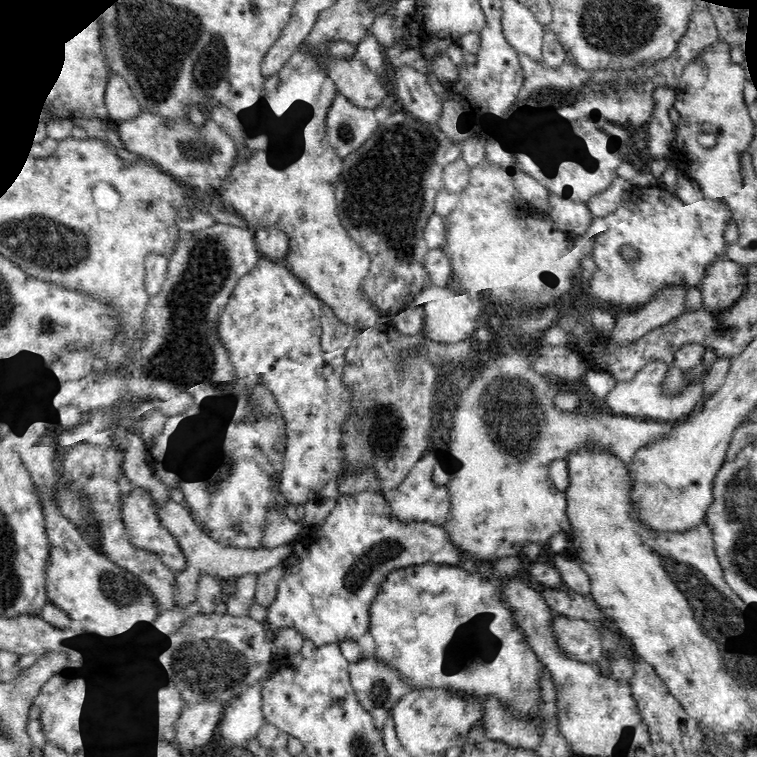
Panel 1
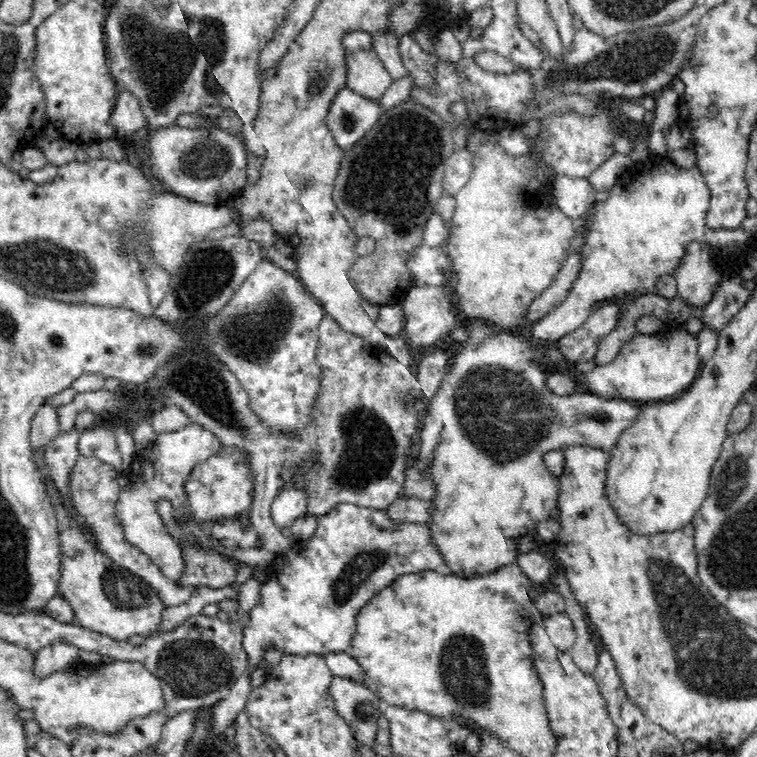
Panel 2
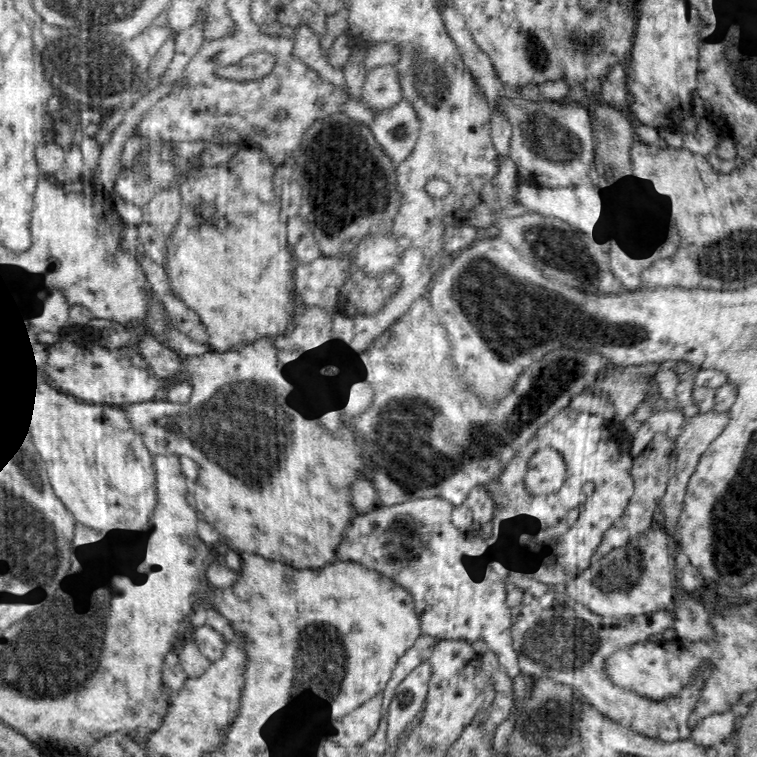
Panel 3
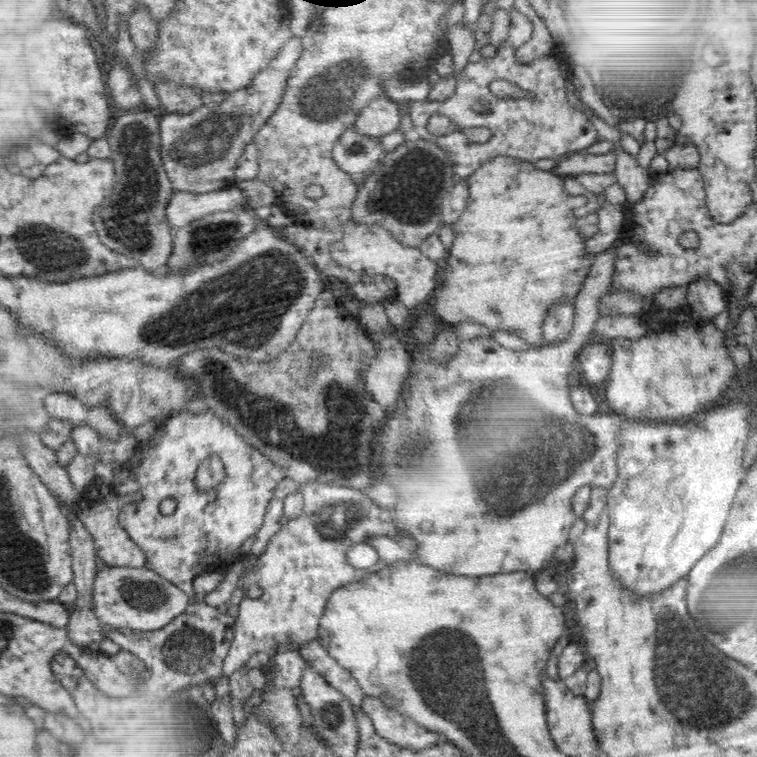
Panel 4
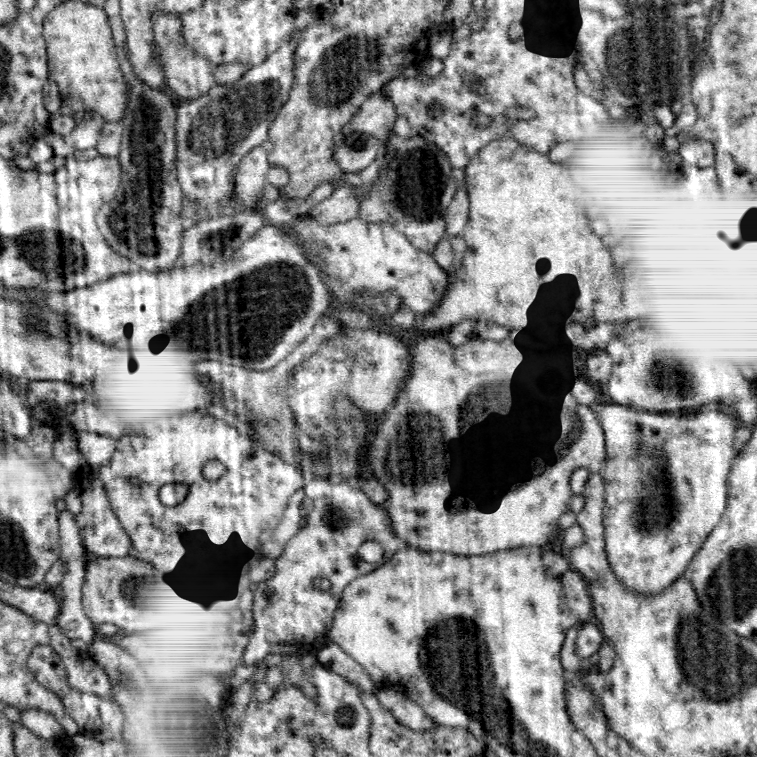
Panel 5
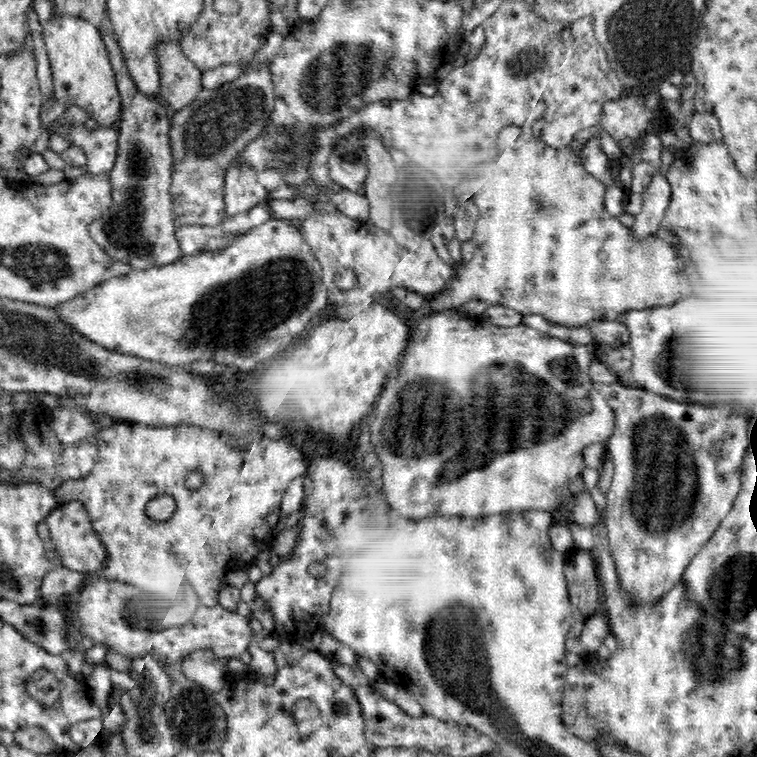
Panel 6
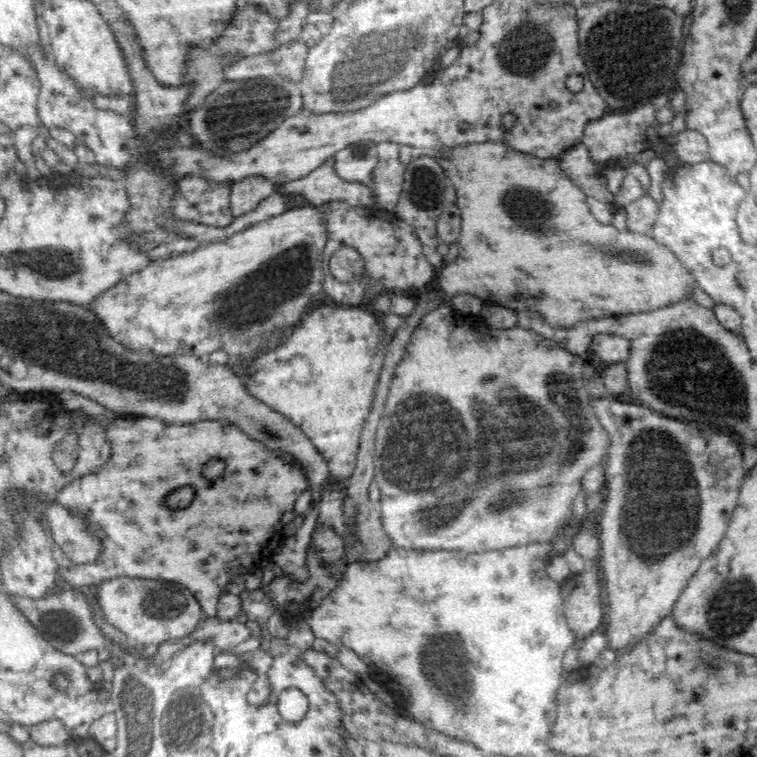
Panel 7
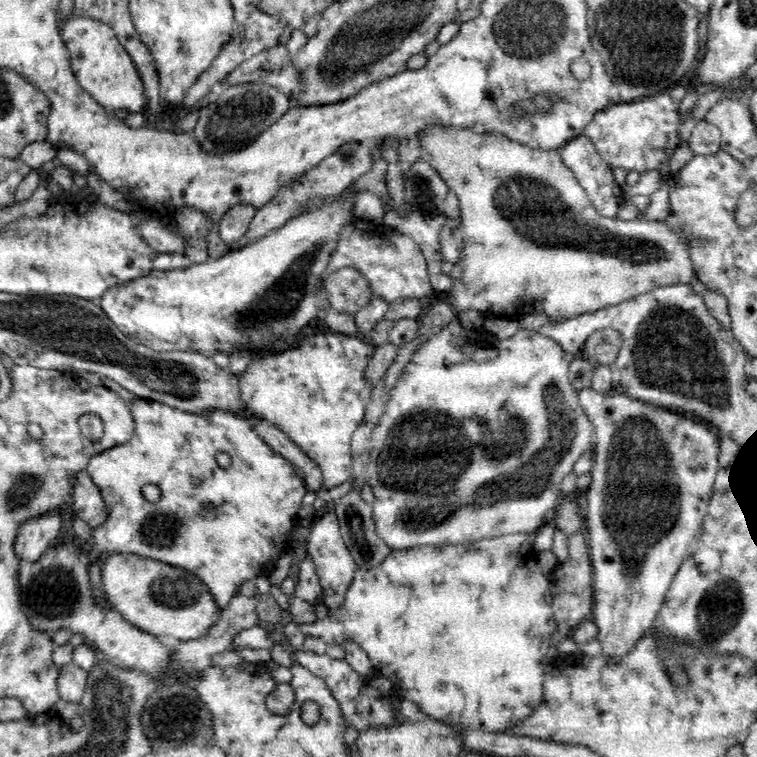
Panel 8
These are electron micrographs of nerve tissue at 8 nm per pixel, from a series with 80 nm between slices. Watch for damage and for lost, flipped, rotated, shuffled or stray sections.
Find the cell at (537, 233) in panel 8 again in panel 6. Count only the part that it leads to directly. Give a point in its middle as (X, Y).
(546, 253)

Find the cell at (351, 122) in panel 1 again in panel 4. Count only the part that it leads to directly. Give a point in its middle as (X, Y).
(356, 153)

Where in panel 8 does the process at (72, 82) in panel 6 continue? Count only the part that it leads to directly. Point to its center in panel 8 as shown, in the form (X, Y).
(102, 66)

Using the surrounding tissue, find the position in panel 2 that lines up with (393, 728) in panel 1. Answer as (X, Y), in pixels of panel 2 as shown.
(384, 738)

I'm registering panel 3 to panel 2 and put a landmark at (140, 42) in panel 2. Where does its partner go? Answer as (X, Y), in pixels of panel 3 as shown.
(609, 27)

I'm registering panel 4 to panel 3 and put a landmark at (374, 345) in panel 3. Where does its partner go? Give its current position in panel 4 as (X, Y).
(368, 332)

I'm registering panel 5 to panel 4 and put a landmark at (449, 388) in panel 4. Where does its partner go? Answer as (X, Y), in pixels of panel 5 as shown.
(453, 383)

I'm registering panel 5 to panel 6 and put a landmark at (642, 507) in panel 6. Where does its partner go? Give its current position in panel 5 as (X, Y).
(634, 524)

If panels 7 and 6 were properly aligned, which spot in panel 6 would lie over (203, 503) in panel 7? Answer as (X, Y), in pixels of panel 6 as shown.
(186, 514)

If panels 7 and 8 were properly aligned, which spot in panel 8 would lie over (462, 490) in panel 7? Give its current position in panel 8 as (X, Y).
(454, 489)

